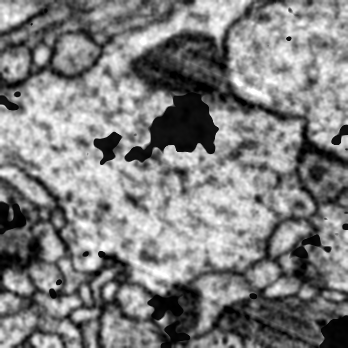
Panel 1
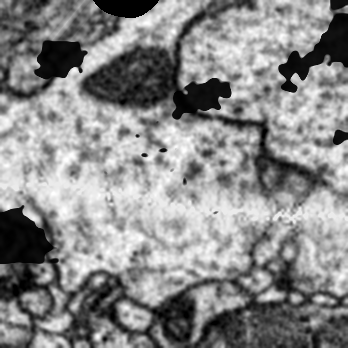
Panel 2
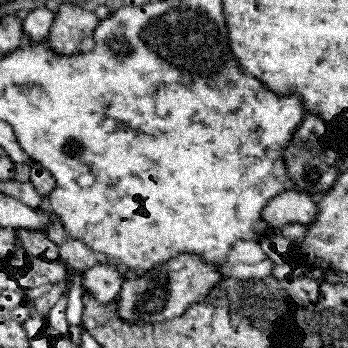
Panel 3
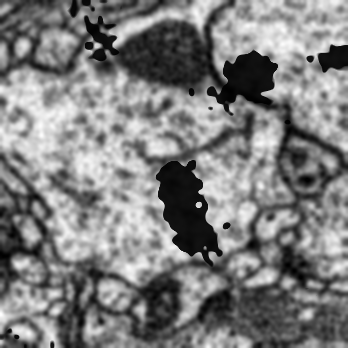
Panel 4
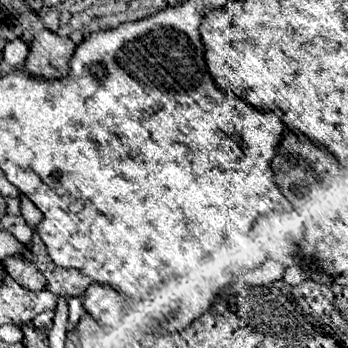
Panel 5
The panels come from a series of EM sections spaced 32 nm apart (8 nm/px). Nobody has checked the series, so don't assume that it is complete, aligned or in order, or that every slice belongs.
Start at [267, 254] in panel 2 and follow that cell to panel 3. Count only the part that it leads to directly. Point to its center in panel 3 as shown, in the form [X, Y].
[294, 206]

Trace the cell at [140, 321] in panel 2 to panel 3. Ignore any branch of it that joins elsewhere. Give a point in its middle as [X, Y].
[103, 283]

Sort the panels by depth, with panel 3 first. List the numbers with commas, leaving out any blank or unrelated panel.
3, 5, 4, 1, 2

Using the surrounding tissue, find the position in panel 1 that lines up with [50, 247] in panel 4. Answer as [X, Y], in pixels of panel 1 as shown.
[68, 256]

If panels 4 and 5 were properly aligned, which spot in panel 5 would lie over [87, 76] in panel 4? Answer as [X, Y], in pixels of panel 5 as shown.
[80, 80]

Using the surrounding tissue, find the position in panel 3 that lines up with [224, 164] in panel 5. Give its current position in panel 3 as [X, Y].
[239, 147]

